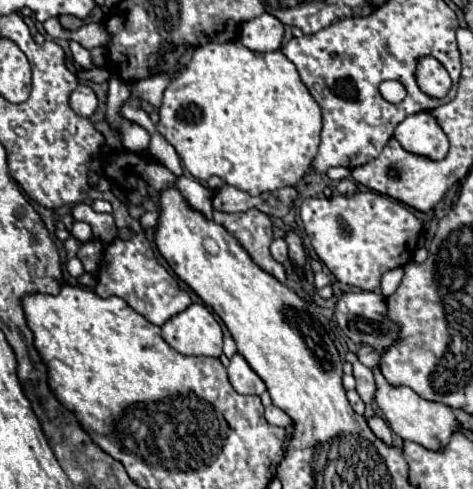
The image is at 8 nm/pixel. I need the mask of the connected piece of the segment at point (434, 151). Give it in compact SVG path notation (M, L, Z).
M428 111L404 119L396 127L394 137L406 151L416 155L424 155L430 159L444 159L448 153L448 137L438 125L436 117L432 117Z

